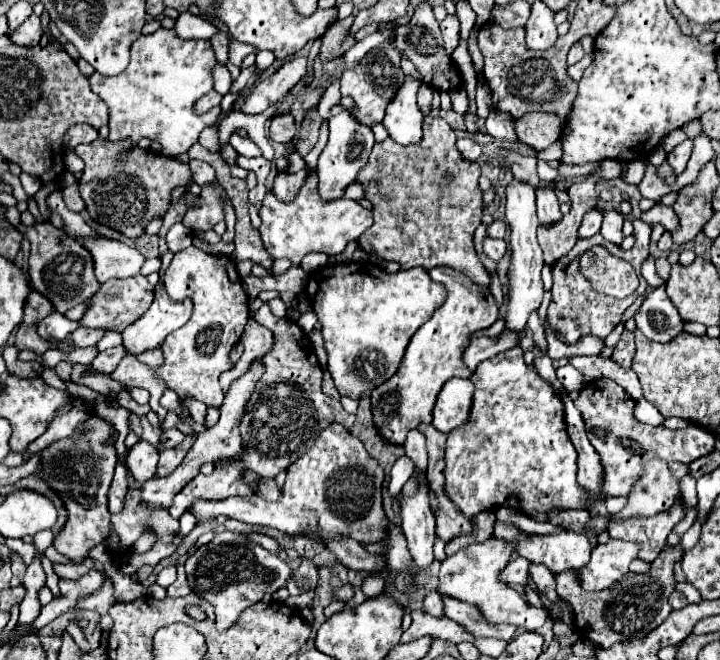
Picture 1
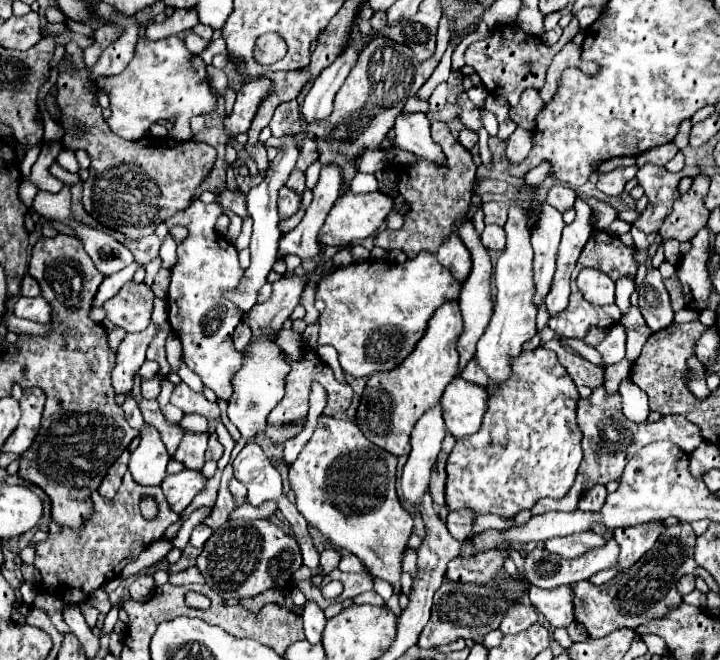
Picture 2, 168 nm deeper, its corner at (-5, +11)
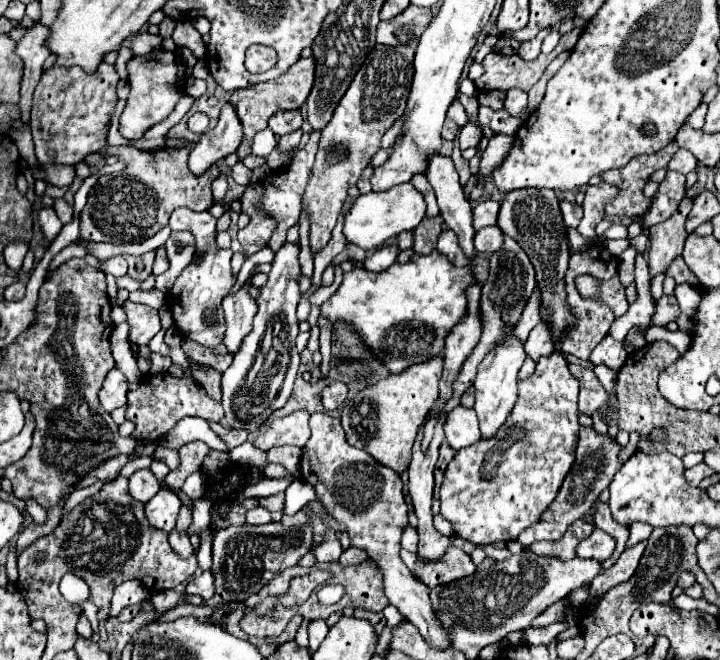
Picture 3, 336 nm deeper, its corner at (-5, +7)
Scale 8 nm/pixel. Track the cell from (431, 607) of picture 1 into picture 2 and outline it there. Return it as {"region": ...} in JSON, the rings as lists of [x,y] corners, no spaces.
{"region":[[[406,548],[406,554],[404,554],[404,566],[402,566],[404,572],[410,572],[412,578],[416,578],[416,550],[414,548]]]}

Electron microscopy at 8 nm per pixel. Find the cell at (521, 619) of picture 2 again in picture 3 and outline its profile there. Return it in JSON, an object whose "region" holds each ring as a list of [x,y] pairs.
{"region":[[[554,622],[552,626],[528,626],[526,630],[522,630],[524,640],[528,640],[530,644],[548,644],[550,640],[554,640],[558,636],[558,632],[566,630],[568,622]]]}

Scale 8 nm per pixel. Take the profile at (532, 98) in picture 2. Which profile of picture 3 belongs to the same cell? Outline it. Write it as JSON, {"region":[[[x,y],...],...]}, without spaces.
{"region":[[[518,88],[508,90],[504,108],[510,116],[516,116],[516,118],[526,116],[526,106],[528,106],[528,94],[524,90],[518,90]]]}

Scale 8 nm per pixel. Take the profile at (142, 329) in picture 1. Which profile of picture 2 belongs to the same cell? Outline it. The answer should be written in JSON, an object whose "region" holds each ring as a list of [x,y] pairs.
{"region":[[[154,322],[148,326],[148,330],[140,334],[126,334],[122,344],[118,346],[116,354],[116,364],[112,368],[112,388],[116,394],[126,394],[134,386],[134,376],[144,364],[144,354],[148,344],[152,342],[156,334]]]}

